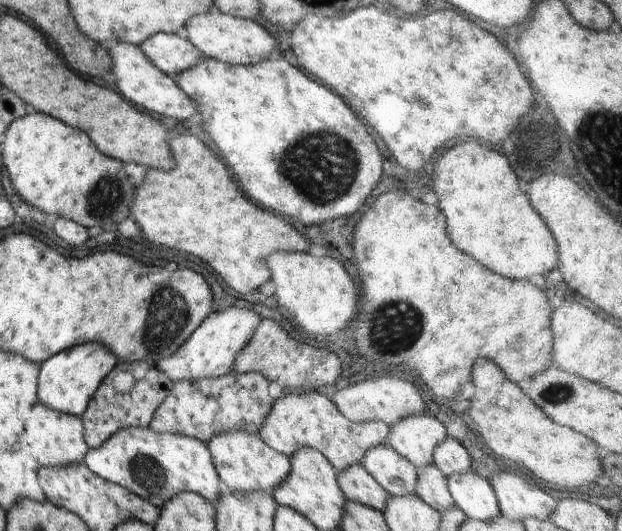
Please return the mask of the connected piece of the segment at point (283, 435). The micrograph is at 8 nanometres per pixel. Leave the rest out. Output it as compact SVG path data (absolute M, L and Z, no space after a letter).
M316 390L284 391L283 395L274 401L264 425L257 432L268 447L289 458L300 447L316 449L328 459L337 474L348 469L350 465L359 463L368 449L385 445L388 433L390 426L382 421L350 421L326 395Z

